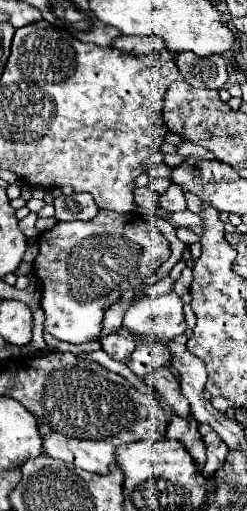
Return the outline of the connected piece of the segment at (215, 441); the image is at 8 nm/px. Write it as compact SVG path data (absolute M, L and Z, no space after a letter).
M199 424L199 432L201 432L201 438L207 446L207 462L203 466L203 476L209 478L215 470L221 468L221 464L225 462L225 456L229 452L227 444L217 436L217 432L213 432L213 428L209 428L207 424Z

